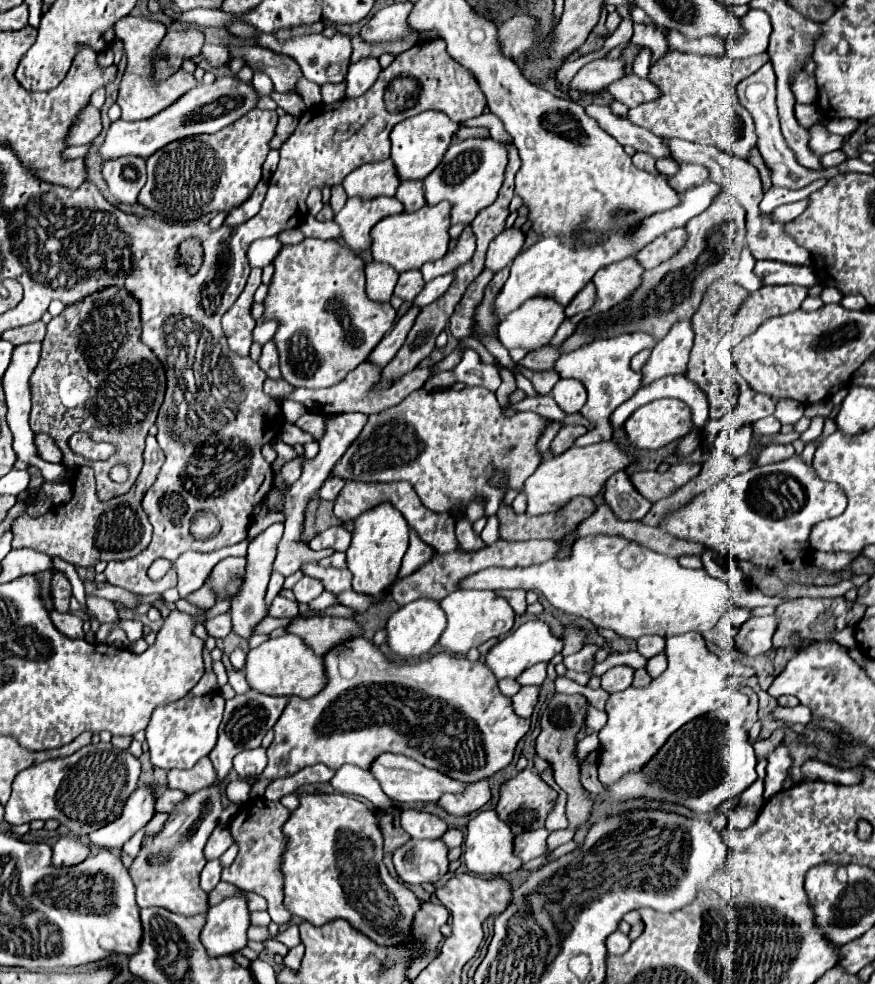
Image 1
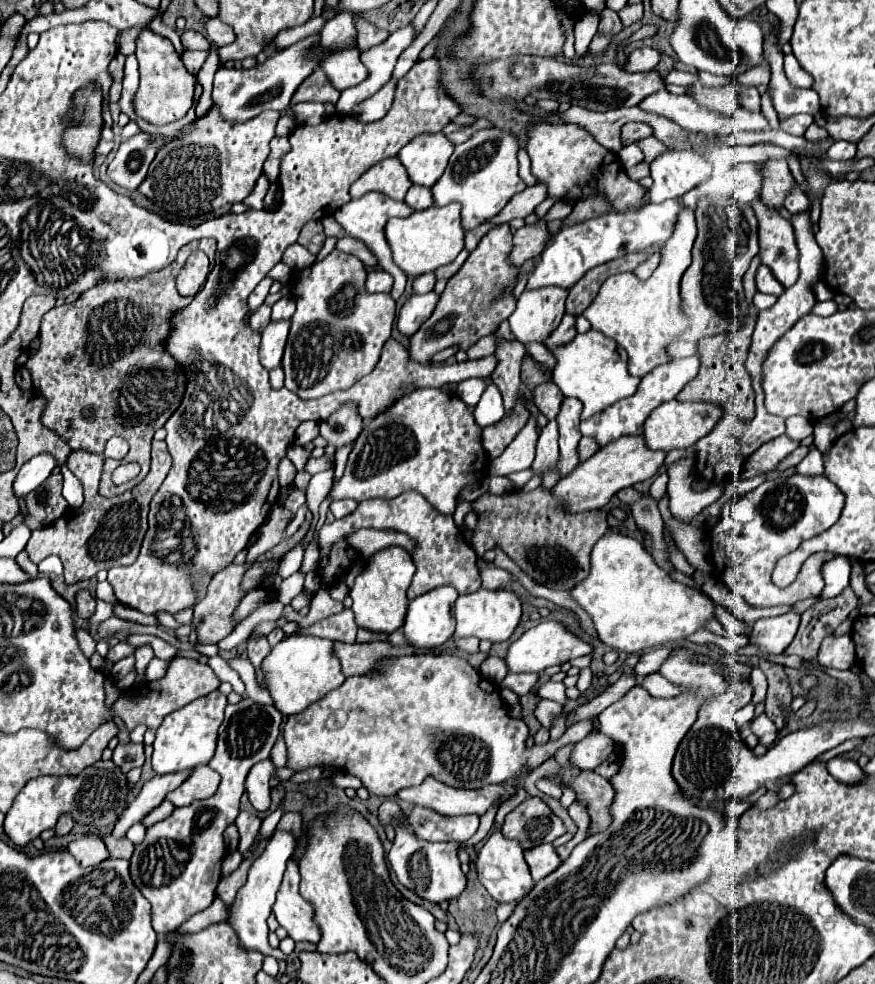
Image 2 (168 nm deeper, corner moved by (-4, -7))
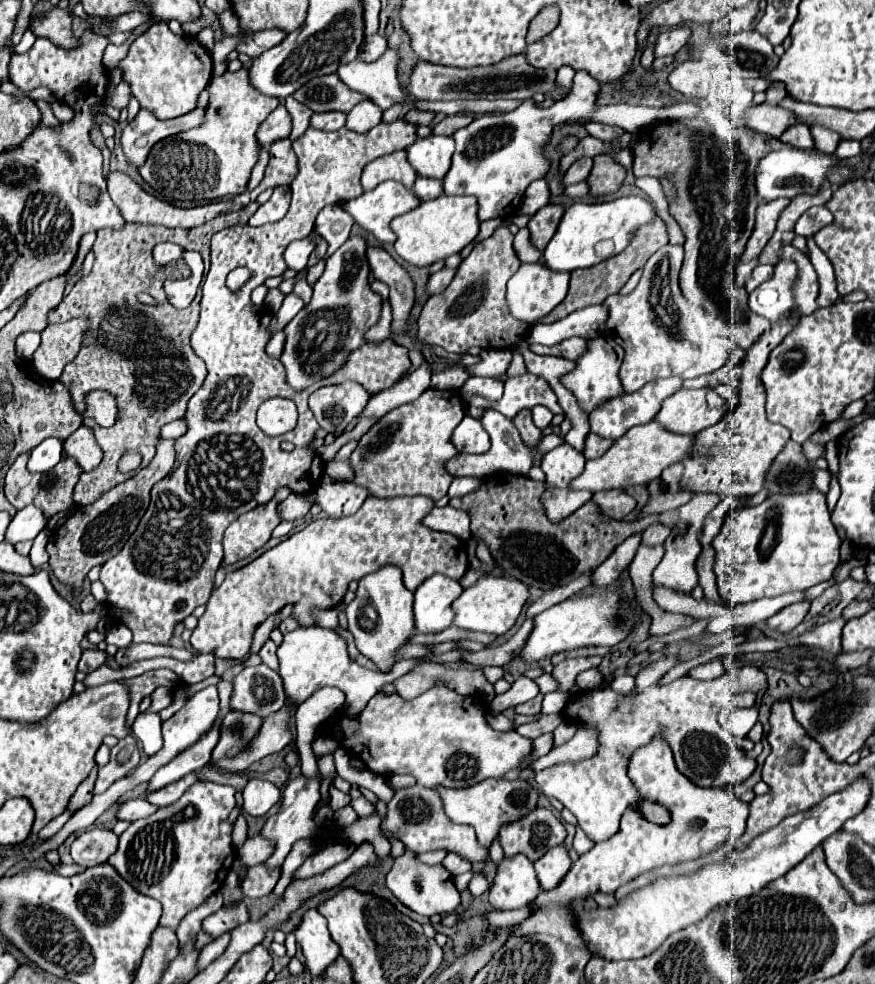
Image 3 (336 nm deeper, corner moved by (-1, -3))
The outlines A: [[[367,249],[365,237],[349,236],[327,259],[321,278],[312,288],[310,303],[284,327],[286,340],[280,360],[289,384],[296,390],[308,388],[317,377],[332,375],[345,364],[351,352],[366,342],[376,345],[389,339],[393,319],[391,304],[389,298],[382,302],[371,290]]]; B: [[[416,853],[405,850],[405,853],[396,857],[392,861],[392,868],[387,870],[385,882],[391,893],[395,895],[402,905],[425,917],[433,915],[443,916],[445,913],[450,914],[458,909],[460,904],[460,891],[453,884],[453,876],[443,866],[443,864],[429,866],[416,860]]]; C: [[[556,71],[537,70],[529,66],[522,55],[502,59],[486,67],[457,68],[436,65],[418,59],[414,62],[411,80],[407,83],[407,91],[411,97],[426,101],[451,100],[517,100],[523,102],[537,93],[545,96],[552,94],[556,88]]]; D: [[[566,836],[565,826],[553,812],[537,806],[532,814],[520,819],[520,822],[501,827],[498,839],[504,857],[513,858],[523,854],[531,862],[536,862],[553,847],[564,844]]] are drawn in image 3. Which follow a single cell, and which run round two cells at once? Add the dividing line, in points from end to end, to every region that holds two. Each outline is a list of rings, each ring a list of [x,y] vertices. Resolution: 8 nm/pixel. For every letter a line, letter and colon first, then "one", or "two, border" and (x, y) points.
A: two, border (382, 302), (377, 322), (364, 334), (363, 338), (366, 341)
B: one
C: one
D: one

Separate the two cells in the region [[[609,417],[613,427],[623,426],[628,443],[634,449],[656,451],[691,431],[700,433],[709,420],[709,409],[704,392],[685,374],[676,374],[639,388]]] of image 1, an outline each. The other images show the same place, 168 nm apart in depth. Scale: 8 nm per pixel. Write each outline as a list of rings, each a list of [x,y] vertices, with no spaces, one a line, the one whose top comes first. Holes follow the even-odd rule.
[[[685,374],[665,376],[649,386],[639,388],[632,398],[626,400],[609,416],[611,425],[613,427],[623,426],[627,418],[640,406],[666,397],[682,400],[687,404],[692,412],[693,431],[700,433],[703,430],[709,420],[707,397],[693,381],[688,380]]]
[[[659,398],[640,406],[623,425],[628,443],[638,451],[659,450],[693,431],[692,412],[682,400]]]

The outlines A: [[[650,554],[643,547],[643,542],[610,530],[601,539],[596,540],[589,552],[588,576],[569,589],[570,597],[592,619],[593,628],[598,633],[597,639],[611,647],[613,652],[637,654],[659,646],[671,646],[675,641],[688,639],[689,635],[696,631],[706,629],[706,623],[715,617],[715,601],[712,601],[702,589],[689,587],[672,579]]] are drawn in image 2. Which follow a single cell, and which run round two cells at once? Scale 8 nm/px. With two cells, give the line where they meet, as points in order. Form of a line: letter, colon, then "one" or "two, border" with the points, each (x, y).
A: one

